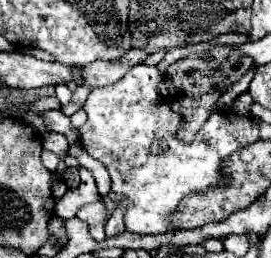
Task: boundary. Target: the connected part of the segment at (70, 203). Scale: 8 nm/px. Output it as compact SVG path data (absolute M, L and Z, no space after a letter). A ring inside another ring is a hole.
M79 165L78 170L81 178L79 186L76 188L68 189L64 196L55 203L55 215L59 216L61 219L64 220L70 219L71 217L75 217L76 213L79 211L79 209L81 209L81 207L86 204L98 201L100 198L98 193L97 198L89 199L90 195L86 195L86 192L90 193L90 190L88 190L90 189L90 186L88 185L91 183L95 183L97 189L96 182L91 172L85 169L85 167Z

